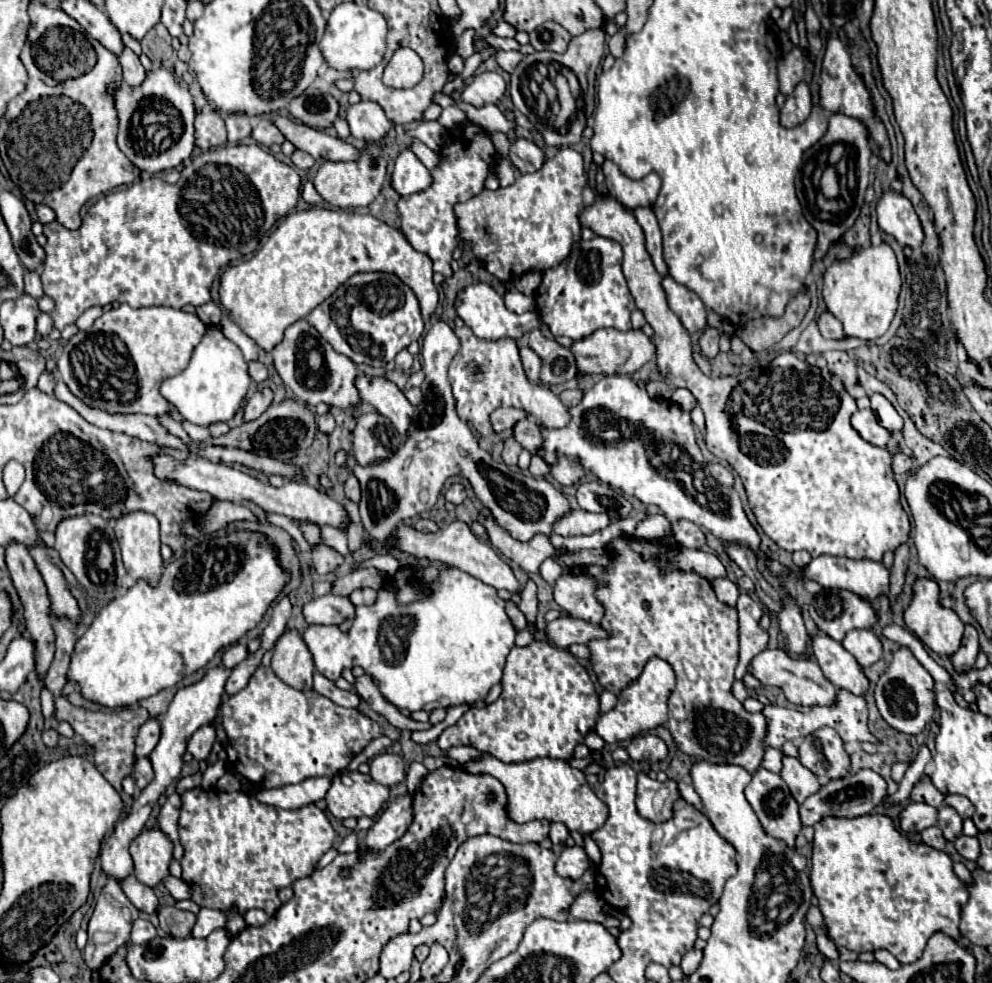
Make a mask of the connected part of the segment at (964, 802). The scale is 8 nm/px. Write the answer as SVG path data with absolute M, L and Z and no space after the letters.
M948 794L946 796L946 804L952 806L962 818L972 818L974 814L974 806L966 796L956 796L956 794Z

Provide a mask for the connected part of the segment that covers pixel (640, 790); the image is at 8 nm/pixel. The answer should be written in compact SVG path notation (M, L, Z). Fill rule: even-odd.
M644 772L638 774L638 788L636 788L636 808L638 814L654 824L662 824L672 818L672 806L680 798L678 782L666 780L658 782L648 778Z

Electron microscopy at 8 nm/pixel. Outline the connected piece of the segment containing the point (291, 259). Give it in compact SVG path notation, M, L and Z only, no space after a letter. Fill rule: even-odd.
M326 208L288 214L254 258L224 270L218 294L234 324L262 350L270 352L282 342L284 330L292 322L306 318L312 308L322 304L356 272L396 274L416 294L424 320L438 306L438 290L432 282L432 260L414 250L402 232L370 214Z

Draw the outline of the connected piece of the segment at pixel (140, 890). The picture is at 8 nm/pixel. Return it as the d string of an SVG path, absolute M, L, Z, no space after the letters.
M128 876L126 880L122 880L122 890L128 896L128 900L142 912L146 914L154 914L156 906L158 906L158 898L154 896L154 890L144 886L142 882L136 880L136 876Z

